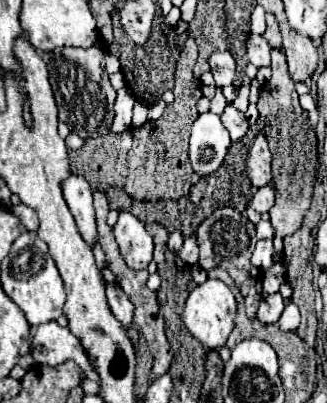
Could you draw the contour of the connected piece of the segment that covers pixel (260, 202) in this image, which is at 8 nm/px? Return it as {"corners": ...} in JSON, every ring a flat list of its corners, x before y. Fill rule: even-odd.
{"corners":[[267,185,267,187,261,187,253,199,251,199,251,207,257,211,257,213,267,213,271,207,273,207,273,189]]}

